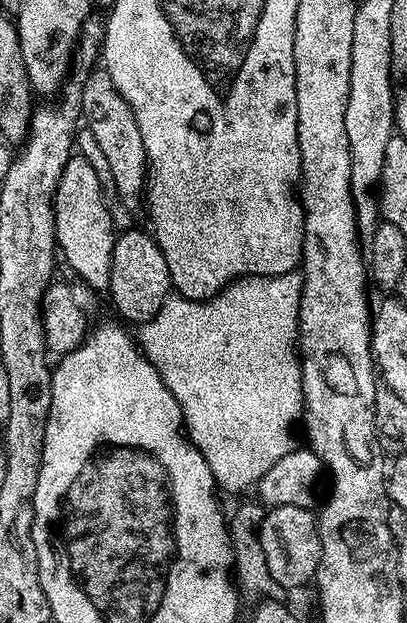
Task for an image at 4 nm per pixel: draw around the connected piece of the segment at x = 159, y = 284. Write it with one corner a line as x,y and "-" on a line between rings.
139,227
121,232
112,248
110,279
106,293
107,296
112,296
112,305
125,317
123,320
136,321
135,323
149,321
154,315
158,315
158,307
162,307
162,303
172,292
166,255
162,255
151,232
144,230
143,233

